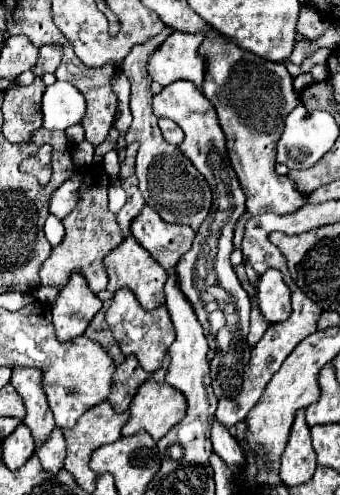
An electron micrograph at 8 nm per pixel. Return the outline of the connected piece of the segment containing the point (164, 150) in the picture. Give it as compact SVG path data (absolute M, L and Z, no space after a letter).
M165 28L159 36L147 40L141 46L135 46L129 56L123 60L121 72L129 78L131 82L131 114L133 114L133 122L127 130L125 140L137 140L139 146L139 154L137 154L137 178L139 178L139 190L145 198L145 202L155 208L159 212L159 216L165 222L175 222L175 224L187 224L193 230L199 230L201 222L205 220L205 216L209 214L211 208L211 188L207 184L207 180L201 176L201 172L197 172L197 168L193 168L193 164L189 162L187 156L183 156L183 152L179 150L179 146L165 142L165 138L161 136L161 130L157 126L157 116L151 110L151 78L145 70L147 64L147 56L171 34L171 28Z

